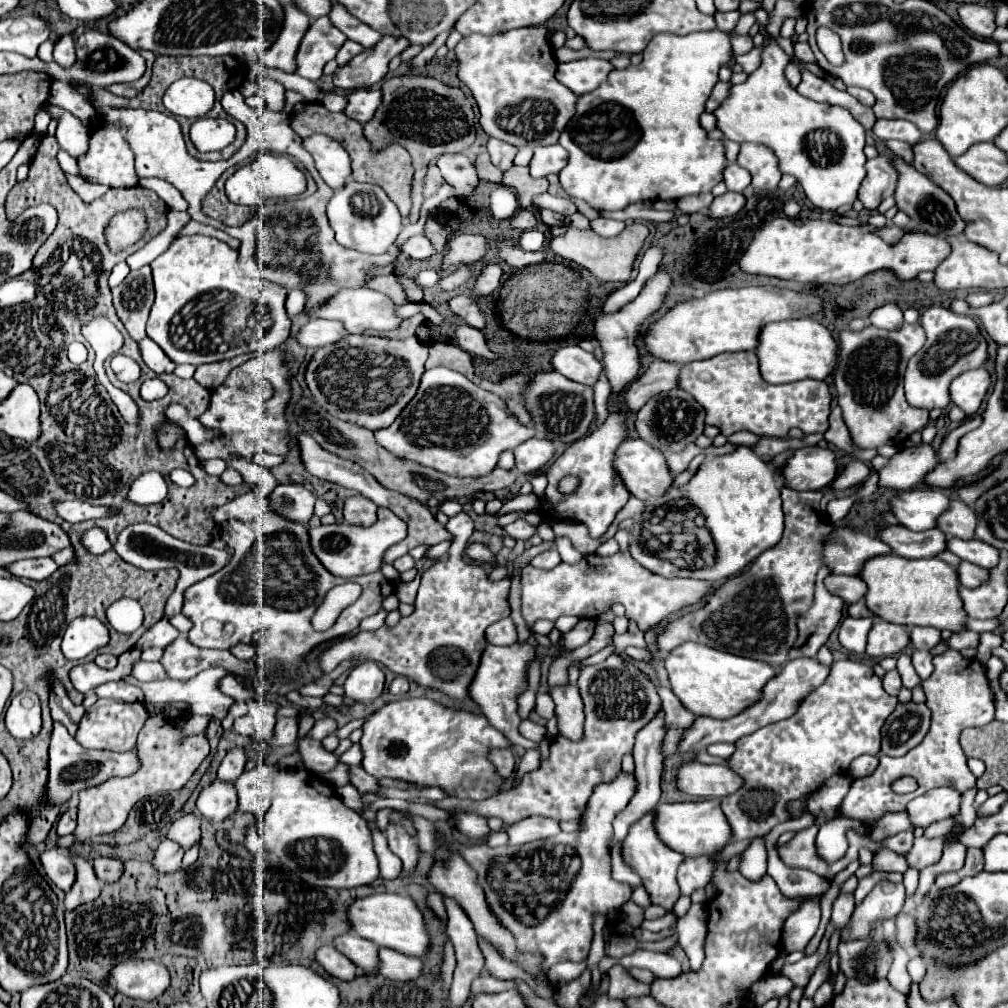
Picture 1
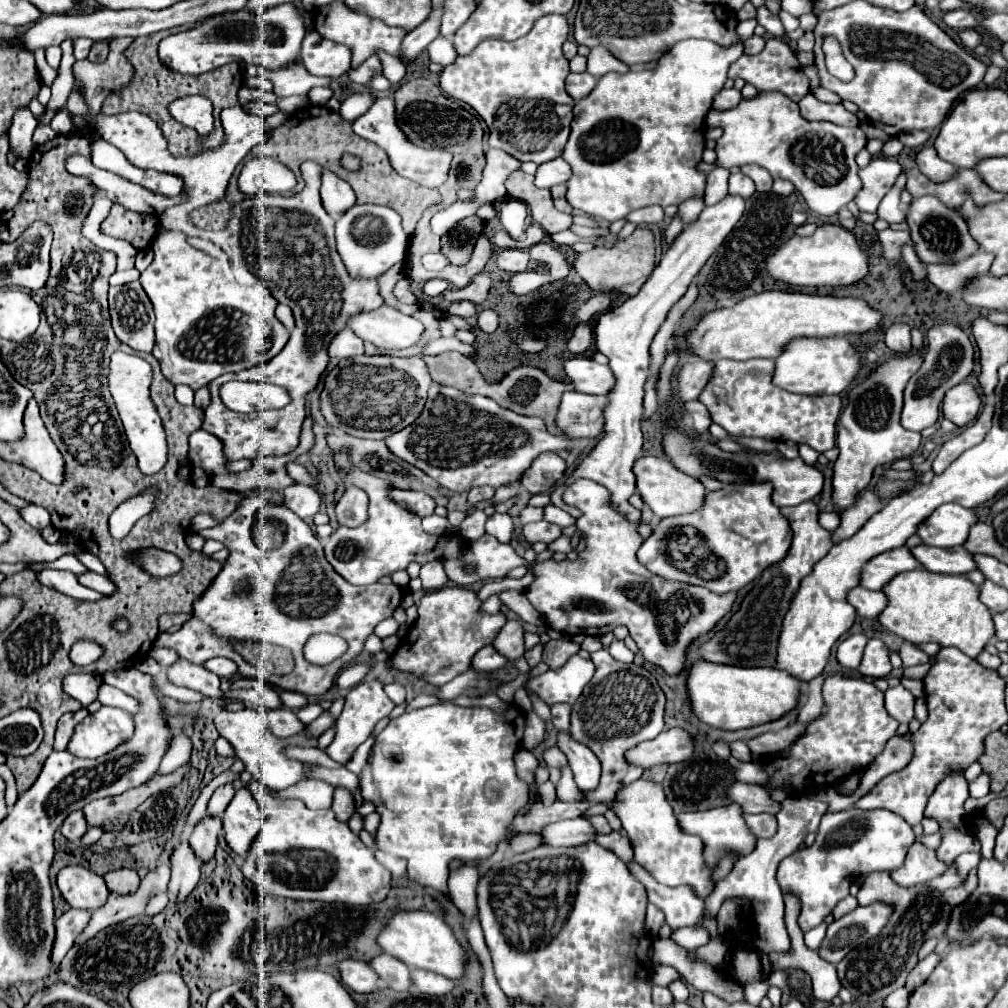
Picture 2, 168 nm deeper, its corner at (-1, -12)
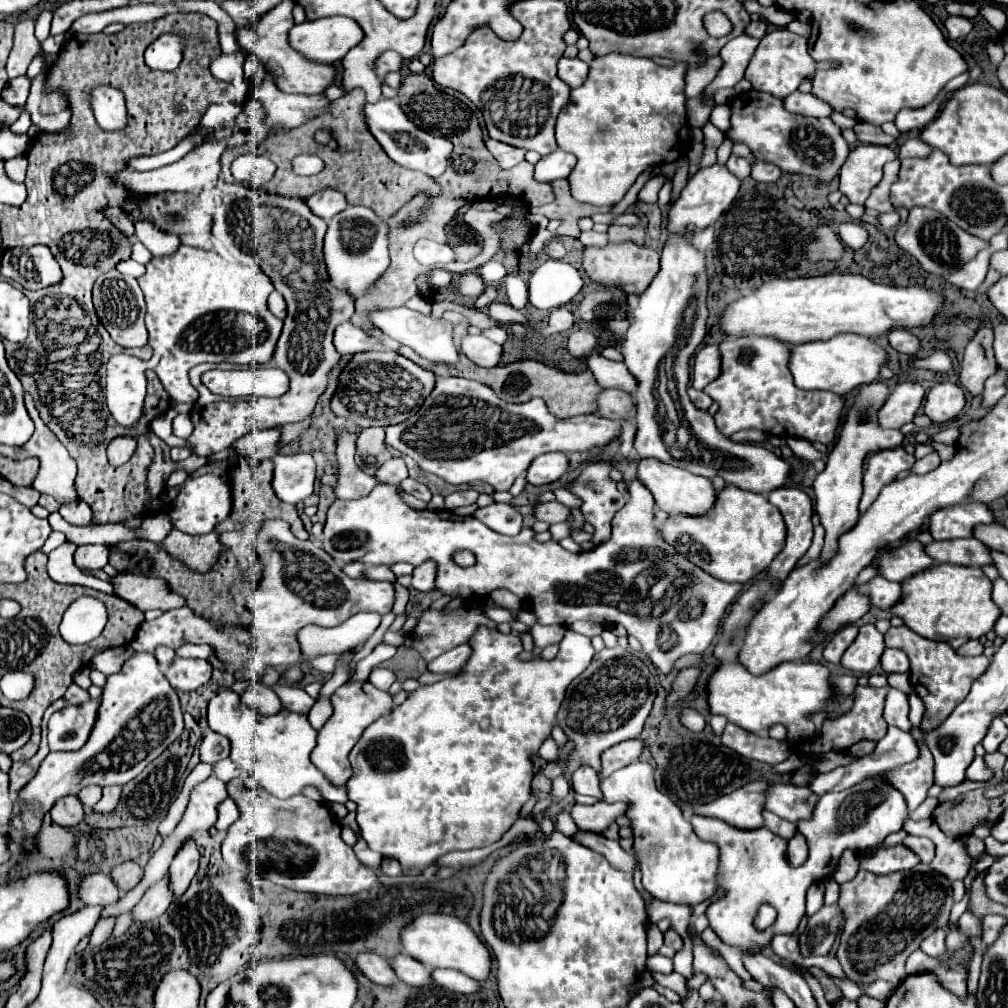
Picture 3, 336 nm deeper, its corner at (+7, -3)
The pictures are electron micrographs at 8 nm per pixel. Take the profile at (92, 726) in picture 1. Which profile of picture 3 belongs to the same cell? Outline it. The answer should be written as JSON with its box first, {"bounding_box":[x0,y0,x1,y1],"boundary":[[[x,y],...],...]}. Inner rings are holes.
{"bounding_box":[49,701,99,751],"boundary":[[[99,701],[65,707],[49,719],[49,749],[51,751],[77,751],[83,747],[95,723]]]}

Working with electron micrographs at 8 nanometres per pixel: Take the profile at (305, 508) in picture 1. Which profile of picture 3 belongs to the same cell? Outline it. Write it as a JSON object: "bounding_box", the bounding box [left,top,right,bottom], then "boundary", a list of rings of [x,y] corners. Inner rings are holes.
{"bounding_box":[273,453,315,505],"boundary":[[[311,453],[273,457],[273,491],[283,503],[297,505],[313,493],[315,461]]]}

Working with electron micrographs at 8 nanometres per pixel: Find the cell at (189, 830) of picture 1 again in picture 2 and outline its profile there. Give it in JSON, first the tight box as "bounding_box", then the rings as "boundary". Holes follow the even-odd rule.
{"bounding_box":[169,840,201,902],"boundary":[[[181,840],[171,850],[171,882],[169,882],[169,896],[171,902],[181,902],[185,896],[191,894],[195,884],[201,876],[201,862],[193,854],[187,840]]]}

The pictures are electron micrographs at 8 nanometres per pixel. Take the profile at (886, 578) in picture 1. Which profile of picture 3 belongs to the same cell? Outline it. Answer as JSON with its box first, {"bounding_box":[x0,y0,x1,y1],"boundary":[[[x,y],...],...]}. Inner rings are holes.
{"bounding_box":[891,565,1001,649],"boundary":[[[935,565],[931,573],[919,573],[919,577],[903,583],[903,597],[891,611],[903,617],[905,625],[915,633],[959,649],[971,639],[981,639],[999,619],[1001,609],[991,601],[991,585],[991,579],[979,567]]]}

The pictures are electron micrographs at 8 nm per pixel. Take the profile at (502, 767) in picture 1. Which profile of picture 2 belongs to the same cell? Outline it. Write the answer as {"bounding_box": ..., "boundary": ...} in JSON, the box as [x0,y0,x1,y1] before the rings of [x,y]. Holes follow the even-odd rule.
{"bounding_box":[515,750,539,784],"boundary":[[[519,750],[515,754],[515,770],[523,782],[533,784],[533,772],[537,766],[539,766],[539,760],[529,750]]]}

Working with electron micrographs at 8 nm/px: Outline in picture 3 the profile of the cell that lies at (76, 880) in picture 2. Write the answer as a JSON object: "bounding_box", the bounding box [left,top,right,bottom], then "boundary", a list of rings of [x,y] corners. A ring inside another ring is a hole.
{"bounding_box":[81,873,121,907],"boundary":[[[91,873],[81,883],[81,899],[87,905],[105,907],[105,905],[117,903],[119,897],[121,897],[119,889],[117,889],[117,885],[113,883],[113,879],[109,875]]]}

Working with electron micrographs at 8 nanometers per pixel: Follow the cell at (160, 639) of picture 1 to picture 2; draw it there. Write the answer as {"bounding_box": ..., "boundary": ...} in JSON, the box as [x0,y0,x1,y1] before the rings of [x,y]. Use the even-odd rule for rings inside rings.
{"bounding_box":[151,646,179,668],"boundary":[[[155,646],[153,650],[151,650],[151,658],[155,658],[163,668],[167,668],[167,666],[171,666],[177,658],[179,658],[179,654],[175,652],[175,650],[169,650],[169,648],[159,648],[159,646]]]}

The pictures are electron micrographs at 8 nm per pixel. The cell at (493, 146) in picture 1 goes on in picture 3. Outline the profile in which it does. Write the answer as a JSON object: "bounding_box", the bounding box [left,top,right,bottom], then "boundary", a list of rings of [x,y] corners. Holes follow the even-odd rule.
{"bounding_box":[485,139,527,169],"boundary":[[[487,139],[485,143],[487,143],[487,149],[493,153],[493,157],[499,161],[499,165],[503,169],[509,169],[509,167],[521,163],[525,159],[525,153],[527,153],[527,149],[511,147],[511,145],[495,141],[495,139]]]}

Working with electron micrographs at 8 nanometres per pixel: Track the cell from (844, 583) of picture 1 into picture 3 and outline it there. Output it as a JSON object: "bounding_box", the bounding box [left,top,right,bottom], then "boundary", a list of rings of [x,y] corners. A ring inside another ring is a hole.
{"bounding_box":[861,577,901,609],"boundary":[[[875,577],[875,581],[863,585],[861,591],[871,597],[875,607],[891,609],[901,597],[901,583],[893,583],[893,581],[887,581],[883,577]]]}

